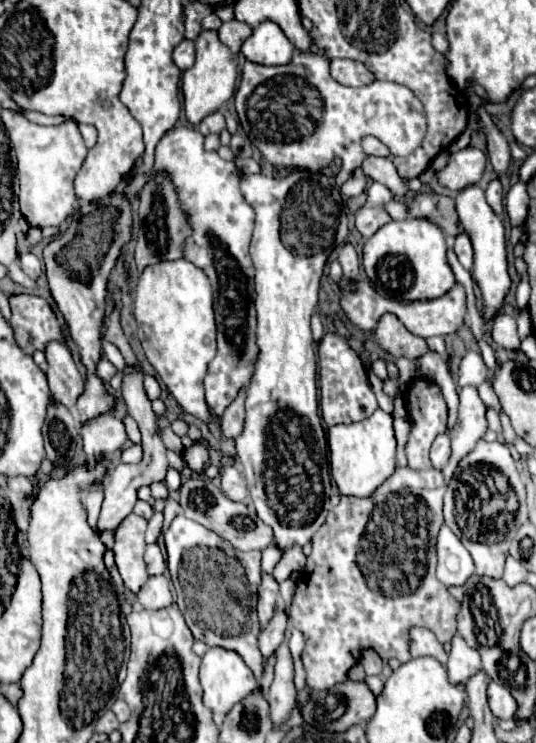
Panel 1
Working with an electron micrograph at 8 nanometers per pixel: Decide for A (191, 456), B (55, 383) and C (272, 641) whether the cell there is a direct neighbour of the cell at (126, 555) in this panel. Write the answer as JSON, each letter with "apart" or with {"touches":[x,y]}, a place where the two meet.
{"A":"apart","B":"apart","C":"apart"}

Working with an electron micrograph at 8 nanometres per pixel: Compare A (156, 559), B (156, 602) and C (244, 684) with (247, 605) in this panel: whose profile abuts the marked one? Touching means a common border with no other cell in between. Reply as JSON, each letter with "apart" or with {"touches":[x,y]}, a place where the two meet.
{"A":{"touches":[166,565]},"B":{"touches":[172,588]},"C":{"touches":[240,655]}}

